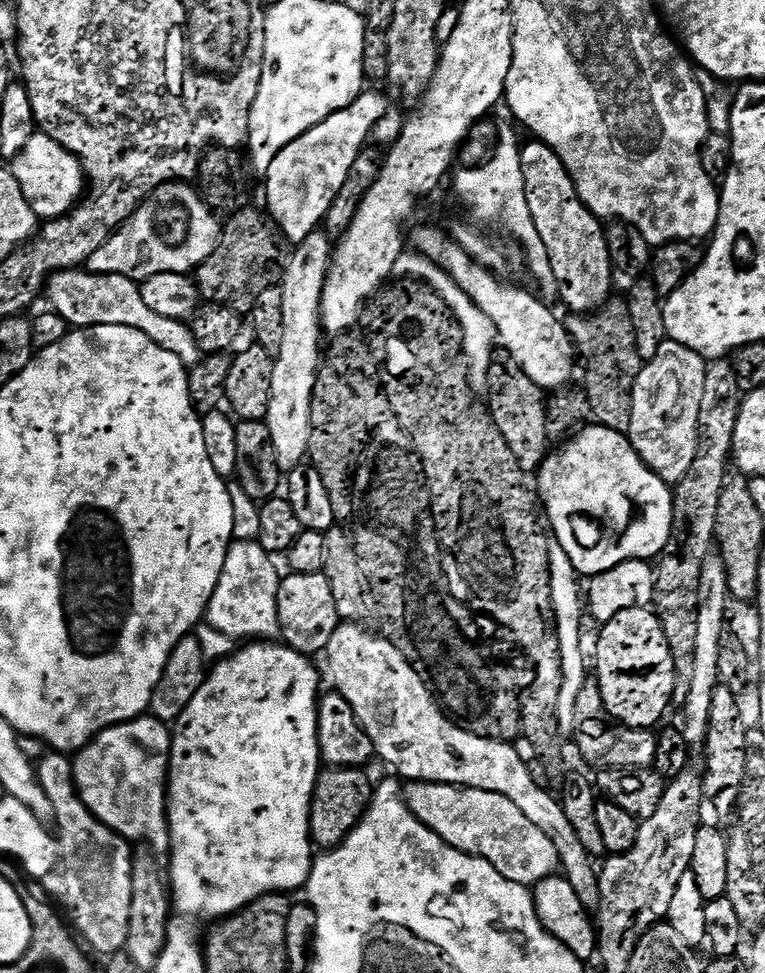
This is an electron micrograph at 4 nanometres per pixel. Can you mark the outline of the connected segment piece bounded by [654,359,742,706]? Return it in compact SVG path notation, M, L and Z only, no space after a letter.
M727 359L711 361L706 370L706 386L702 389L702 410L698 410L698 446L694 462L690 462L686 478L675 485L672 494L672 537L654 568L654 611L674 658L676 685L672 704L676 706L684 705L690 692L698 629L699 574L716 535L718 494L722 494L722 478L726 478L730 470L734 426L738 426L741 399L742 389L736 365Z

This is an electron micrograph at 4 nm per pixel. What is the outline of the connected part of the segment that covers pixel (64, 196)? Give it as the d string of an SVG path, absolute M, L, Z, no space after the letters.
M39 130L12 159L10 171L18 186L22 186L22 194L26 194L34 214L44 222L65 216L76 207L86 192L86 177L76 157L58 146L54 138Z

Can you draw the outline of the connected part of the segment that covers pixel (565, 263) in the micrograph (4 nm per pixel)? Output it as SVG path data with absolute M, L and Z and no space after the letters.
M535 138L529 139L529 144L525 143L520 149L520 157L522 158L522 178L526 186L526 202L530 206L530 218L534 218L534 226L538 226L538 238L542 238L542 246L546 246L548 257L550 258L550 266L554 270L554 278L558 282L559 299L564 299L564 304L572 314L591 314L601 307L613 295L612 292L612 276L614 277L614 269L612 259L610 258L610 250L606 246L606 238L604 237L606 228L600 217L596 216L585 204L578 198L578 190L574 186L574 182L570 178L570 174L566 170L566 166L562 166L562 158L558 158L558 154L554 154L554 150L548 144L542 143L541 140Z

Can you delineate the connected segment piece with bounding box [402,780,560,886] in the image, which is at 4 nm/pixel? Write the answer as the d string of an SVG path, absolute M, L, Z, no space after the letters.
M425 780L409 783L402 795L414 818L434 830L442 842L454 846L454 850L462 850L490 862L502 878L535 886L547 876L557 875L560 859L558 850L554 850L554 842L550 842L550 838L546 838L546 834L542 834L542 830L538 830L538 826L534 826L534 822L530 822L514 802L510 802L510 798L490 790L431 784Z

